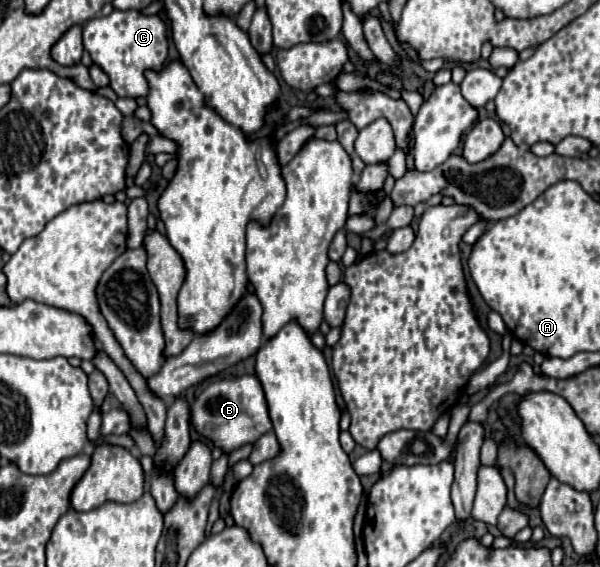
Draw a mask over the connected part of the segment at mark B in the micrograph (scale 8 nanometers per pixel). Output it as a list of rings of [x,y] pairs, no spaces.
[[[241,376],[235,380],[211,382],[191,404],[191,422],[201,438],[211,440],[223,452],[233,452],[235,448],[259,440],[259,436],[273,430],[263,386],[255,376]]]

